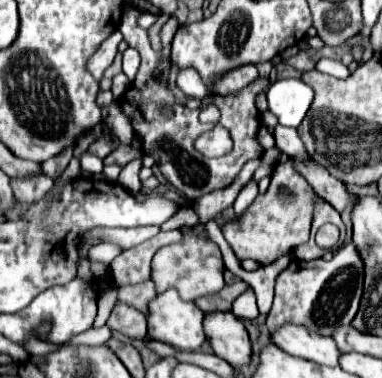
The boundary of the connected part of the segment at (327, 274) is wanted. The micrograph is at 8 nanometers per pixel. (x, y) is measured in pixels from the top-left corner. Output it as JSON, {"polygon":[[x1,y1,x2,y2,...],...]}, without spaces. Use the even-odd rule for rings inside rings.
{"polygon":[[353,244,339,248,331,260,293,260,289,268,277,278,275,284,275,300,271,312,267,316,269,332,285,322,305,324,309,330,331,336,337,326,337,310,339,310,339,326,351,324,359,310,359,300,363,294,363,262]]}

